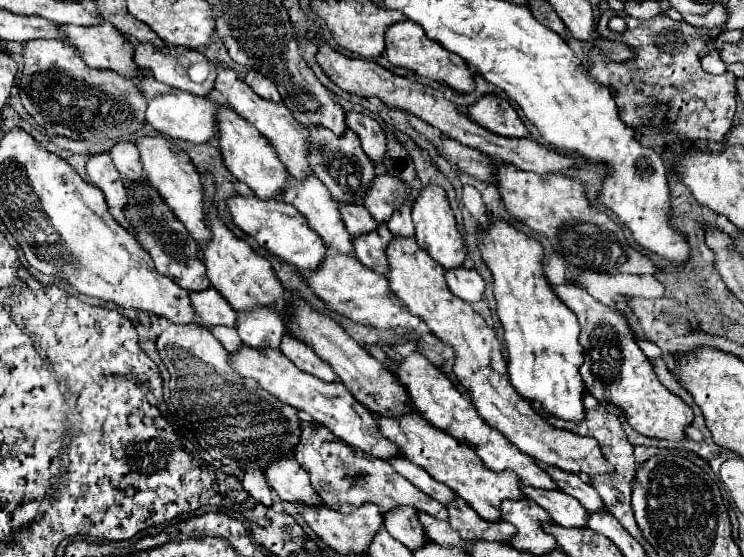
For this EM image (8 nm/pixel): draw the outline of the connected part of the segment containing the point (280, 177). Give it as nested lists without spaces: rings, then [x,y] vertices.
[[[231,107],[221,109],[219,113],[219,147],[223,155],[223,165],[239,181],[243,181],[253,191],[253,195],[257,195],[257,199],[281,199],[289,177],[285,165],[281,165],[273,145],[269,145],[269,141],[261,137],[261,133],[253,125],[249,125],[249,121],[239,117]]]

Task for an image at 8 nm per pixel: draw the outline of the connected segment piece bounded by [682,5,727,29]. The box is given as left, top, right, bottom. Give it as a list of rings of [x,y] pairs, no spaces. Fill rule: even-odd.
[[[715,5],[704,15],[685,14],[682,15],[684,21],[695,27],[721,27],[727,22],[727,12],[721,5]]]

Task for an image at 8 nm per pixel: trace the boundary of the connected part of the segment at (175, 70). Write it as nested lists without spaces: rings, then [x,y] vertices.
[[[133,43],[133,47],[135,47],[135,61],[137,61],[137,65],[143,67],[143,69],[149,69],[153,73],[153,77],[157,77],[157,81],[161,81],[165,85],[171,85],[175,89],[181,89],[181,91],[189,91],[189,93],[199,95],[199,97],[207,97],[213,91],[213,87],[215,87],[215,71],[213,69],[211,69],[211,75],[203,83],[195,83],[189,77],[189,67],[193,65],[191,53],[197,53],[197,51],[181,49],[181,47],[157,49],[157,47],[149,45],[149,43]]]

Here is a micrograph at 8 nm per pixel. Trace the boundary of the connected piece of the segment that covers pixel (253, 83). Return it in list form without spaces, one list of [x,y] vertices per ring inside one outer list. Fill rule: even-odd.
[[[249,71],[243,81],[261,97],[261,99],[267,99],[267,101],[273,101],[273,103],[281,103],[281,95],[277,91],[277,85],[273,85],[273,81],[269,81],[267,77],[263,77],[259,71]]]

